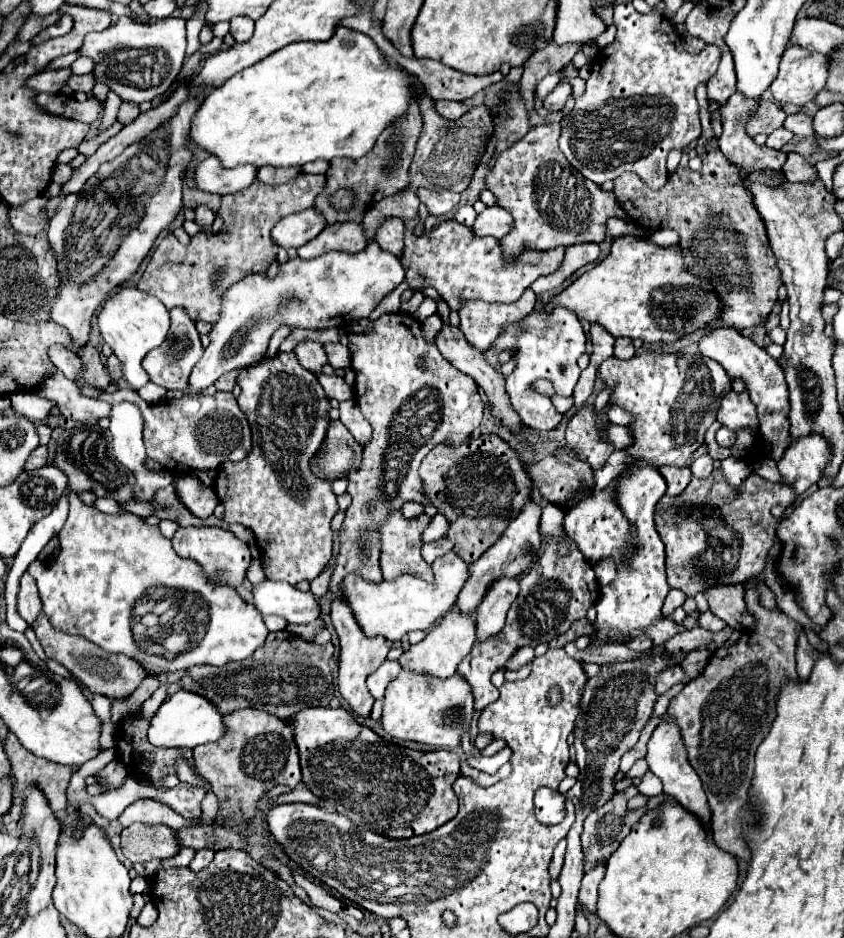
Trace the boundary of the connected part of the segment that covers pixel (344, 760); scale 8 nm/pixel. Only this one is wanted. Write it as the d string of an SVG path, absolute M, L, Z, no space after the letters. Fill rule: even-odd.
M307 708L293 716L293 728L305 786L317 798L331 802L337 812L361 824L361 828L371 828L389 838L411 838L433 832L457 816L459 800L453 792L453 782L459 778L459 754L451 750L419 752L387 742L371 728L357 724L353 714L345 708Z

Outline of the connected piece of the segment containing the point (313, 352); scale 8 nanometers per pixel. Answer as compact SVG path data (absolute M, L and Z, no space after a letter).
M301 342L297 348L295 348L295 354L297 354L297 360L303 368L307 368L309 372L313 372L315 376L321 374L321 368L327 364L327 354L323 350L321 344L317 342Z

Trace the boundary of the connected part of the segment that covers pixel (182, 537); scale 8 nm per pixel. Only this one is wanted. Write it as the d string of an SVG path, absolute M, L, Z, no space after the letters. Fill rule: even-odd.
M189 526L189 528L179 528L171 542L179 556L191 558L197 564L201 564L205 576L211 582L237 588L247 578L247 568L251 566L251 552L249 552L249 546L243 540L239 540L231 530L217 528L217 526L203 526L203 528Z

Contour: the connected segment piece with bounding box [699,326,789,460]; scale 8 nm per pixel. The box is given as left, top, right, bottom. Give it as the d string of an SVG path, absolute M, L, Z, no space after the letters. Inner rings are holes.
M705 326L705 334L699 340L699 352L707 358L719 362L731 378L745 380L745 388L751 400L757 404L761 436L767 444L771 444L769 456L781 460L783 452L789 446L789 390L785 384L785 374L781 372L781 364L771 358L763 348L759 348L751 338L745 338L735 328L709 328Z

